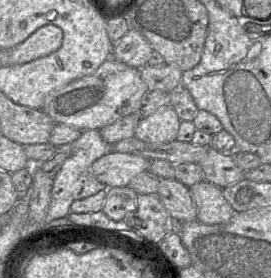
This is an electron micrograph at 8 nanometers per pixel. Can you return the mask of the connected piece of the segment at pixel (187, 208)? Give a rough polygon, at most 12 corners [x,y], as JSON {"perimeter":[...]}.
{"perimeter":[[161,179],[157,196],[177,224],[197,220],[190,189]]}

